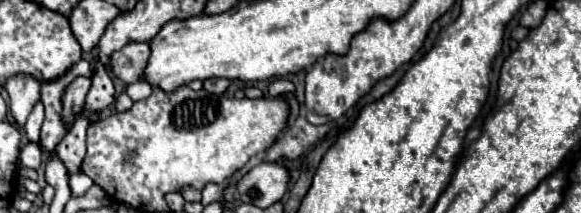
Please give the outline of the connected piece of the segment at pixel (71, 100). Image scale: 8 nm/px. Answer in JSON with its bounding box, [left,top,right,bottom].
[63,78,89,126]

